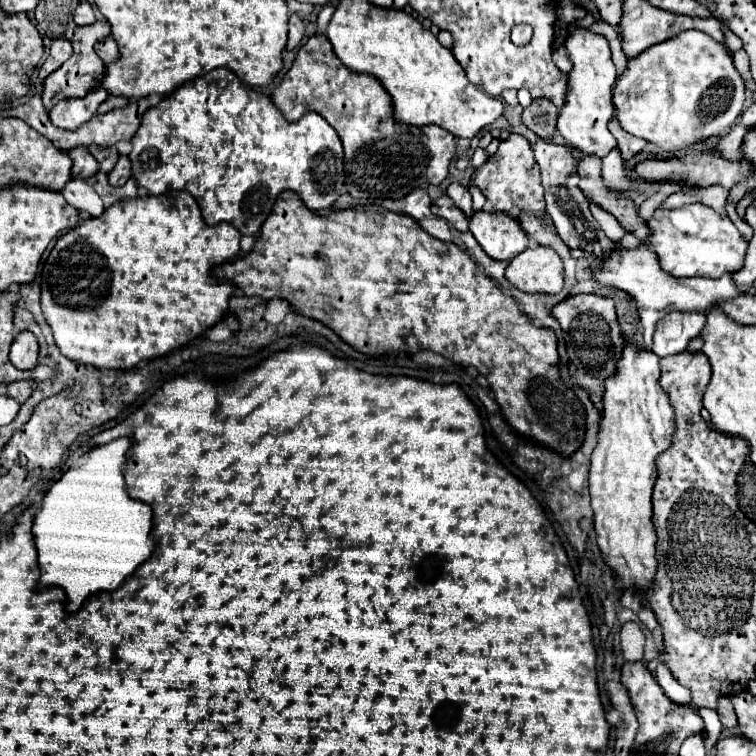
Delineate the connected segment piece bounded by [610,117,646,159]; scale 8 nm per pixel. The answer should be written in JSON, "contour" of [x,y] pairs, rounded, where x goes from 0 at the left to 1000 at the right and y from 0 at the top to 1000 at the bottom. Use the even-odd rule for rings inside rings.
{"contour":[[[815,155],[807,157],[807,176],[815,181],[817,197],[823,200],[823,208],[825,210],[833,210],[836,205],[847,202],[852,197],[852,192],[854,192],[852,184],[844,184],[841,179],[833,179],[831,173],[825,173],[823,165],[820,165],[820,160]]]}

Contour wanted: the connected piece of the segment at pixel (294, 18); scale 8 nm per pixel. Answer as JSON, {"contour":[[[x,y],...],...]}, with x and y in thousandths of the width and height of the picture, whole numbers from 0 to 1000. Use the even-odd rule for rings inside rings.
{"contour":[[[384,20],[384,49],[378,65],[386,67],[389,62],[394,62],[399,49],[402,49],[402,28],[394,20]]]}

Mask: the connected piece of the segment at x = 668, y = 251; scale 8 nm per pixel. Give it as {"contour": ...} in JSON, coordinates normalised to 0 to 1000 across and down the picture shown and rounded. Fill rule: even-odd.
{"contour":[[[931,269],[905,271],[899,276],[870,276],[857,292],[860,324],[870,337],[876,356],[894,366],[939,366],[950,369],[958,361],[971,361],[981,353],[989,319],[968,298],[963,287],[952,287]]]}

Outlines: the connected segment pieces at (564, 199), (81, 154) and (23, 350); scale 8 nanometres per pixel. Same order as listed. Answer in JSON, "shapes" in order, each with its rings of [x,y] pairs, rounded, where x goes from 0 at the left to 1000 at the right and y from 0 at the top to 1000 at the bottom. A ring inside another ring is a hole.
{"shapes":[[[[712,184],[709,192],[704,192],[709,216],[714,218],[717,226],[717,245],[720,245],[720,263],[722,263],[722,279],[730,287],[738,311],[754,329],[770,329],[786,340],[807,340],[807,332],[812,332],[812,319],[804,316],[791,298],[791,292],[783,287],[778,276],[778,263],[770,258],[765,250],[765,229],[762,229],[762,216],[757,210],[754,194],[743,189],[730,189]]],[[[95,194],[90,197],[90,208],[98,213],[95,218],[95,234],[116,237],[130,226],[130,213],[122,208],[122,202],[114,194]]],[[[26,438],[13,462],[13,478],[24,488],[45,488],[50,480],[50,451],[40,438]]]]}

